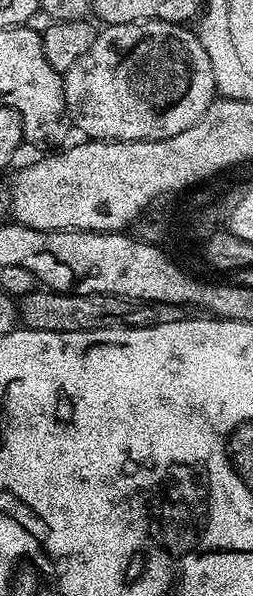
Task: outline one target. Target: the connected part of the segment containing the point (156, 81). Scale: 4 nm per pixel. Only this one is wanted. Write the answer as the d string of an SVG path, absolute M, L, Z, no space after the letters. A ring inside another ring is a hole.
M140 21L134 24L104 25L97 32L94 47L90 47L90 51L86 51L86 55L82 55L82 59L78 59L78 63L74 63L74 67L70 67L62 75L66 107L71 124L75 128L77 125L84 132L85 138L94 141L157 141L158 139L170 139L174 135L182 135L182 131L186 131L186 127L194 127L194 123L198 123L198 119L202 119L202 115L206 115L206 111L212 105L217 92L214 71L210 67L210 55L206 55L206 47L202 47L199 36L193 30L191 33L188 28L187 24L176 25L168 21Z

